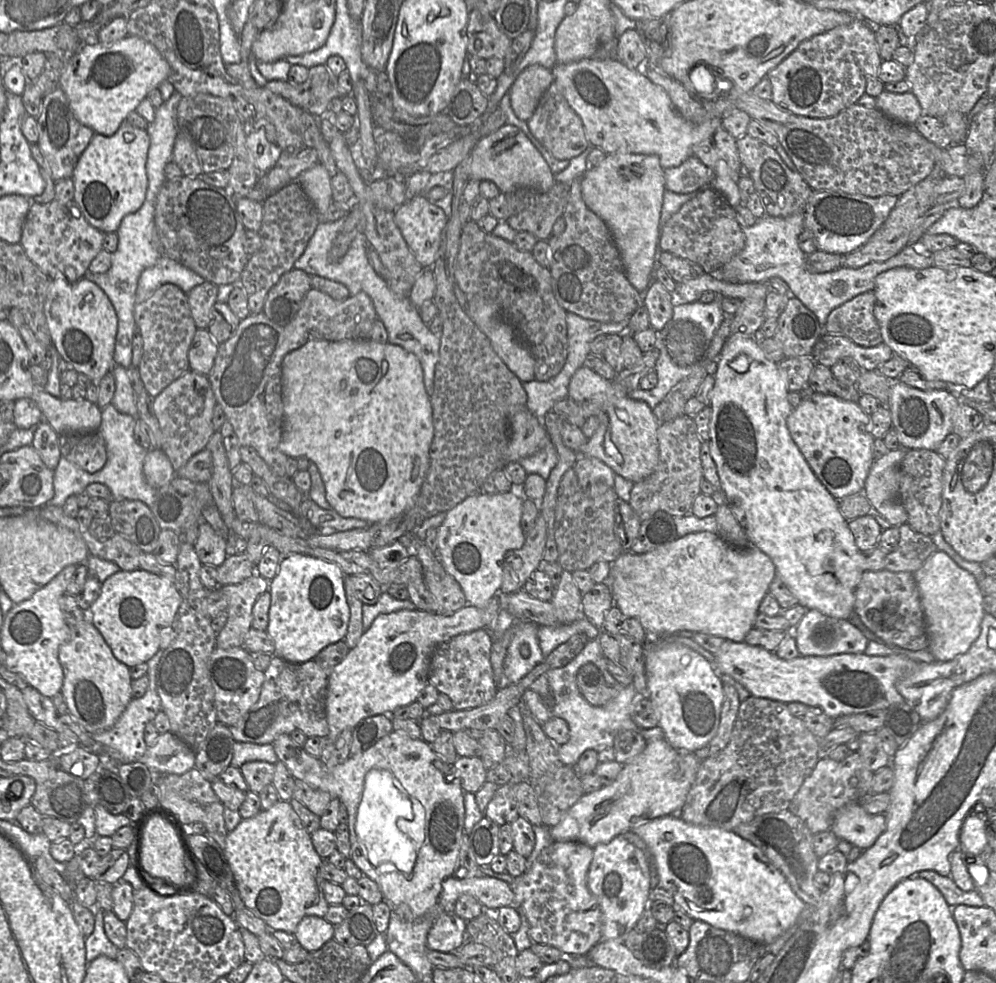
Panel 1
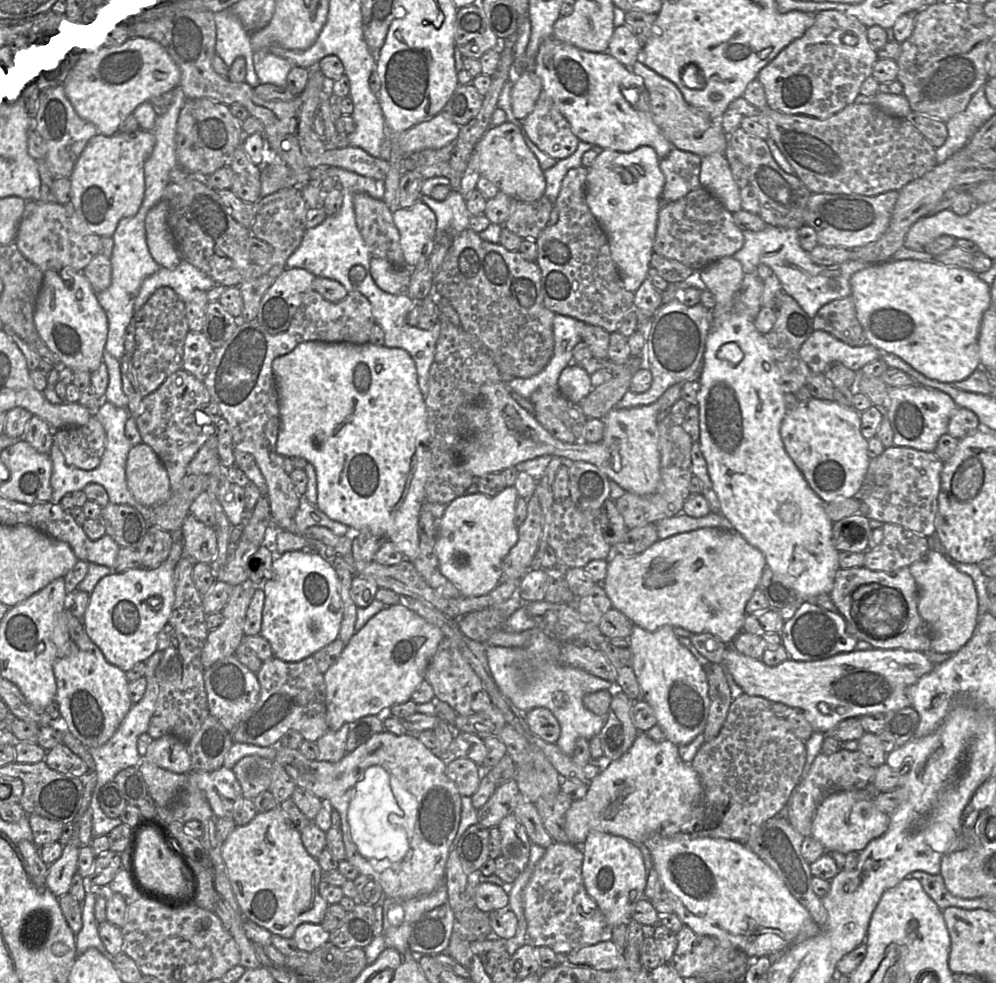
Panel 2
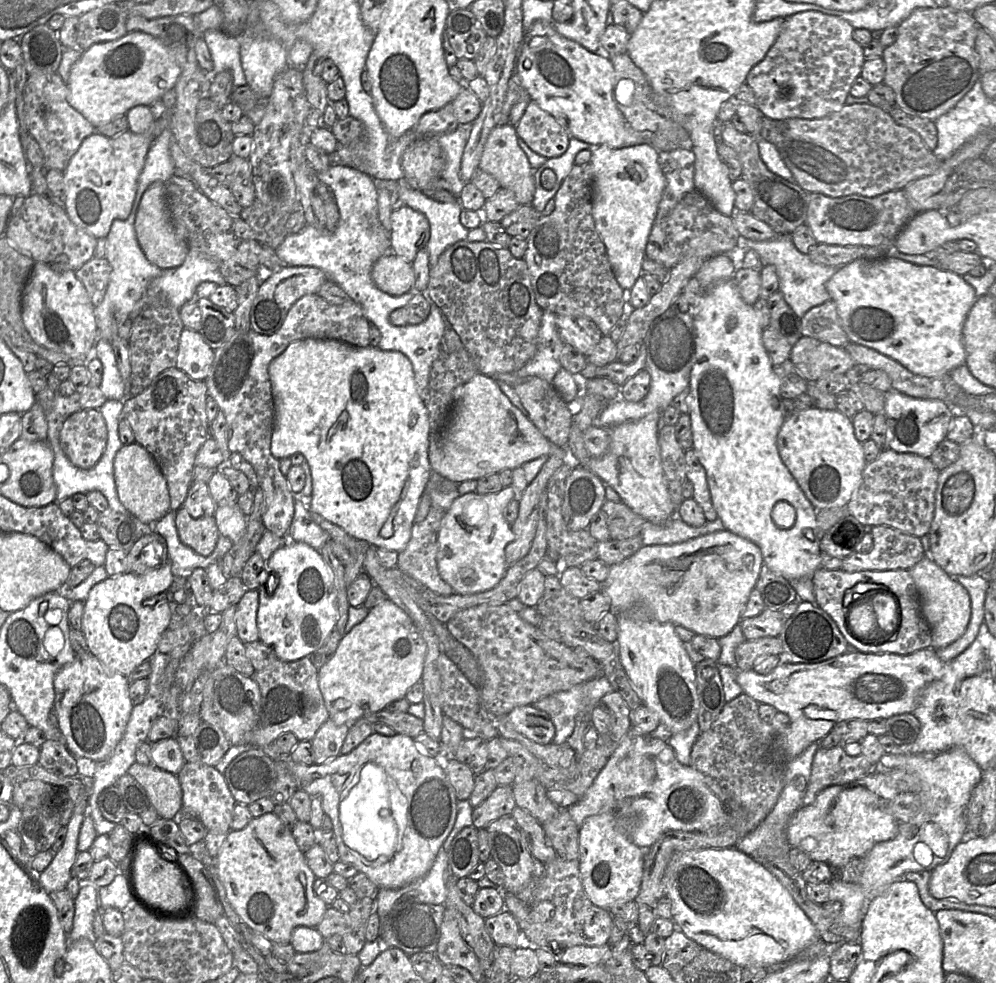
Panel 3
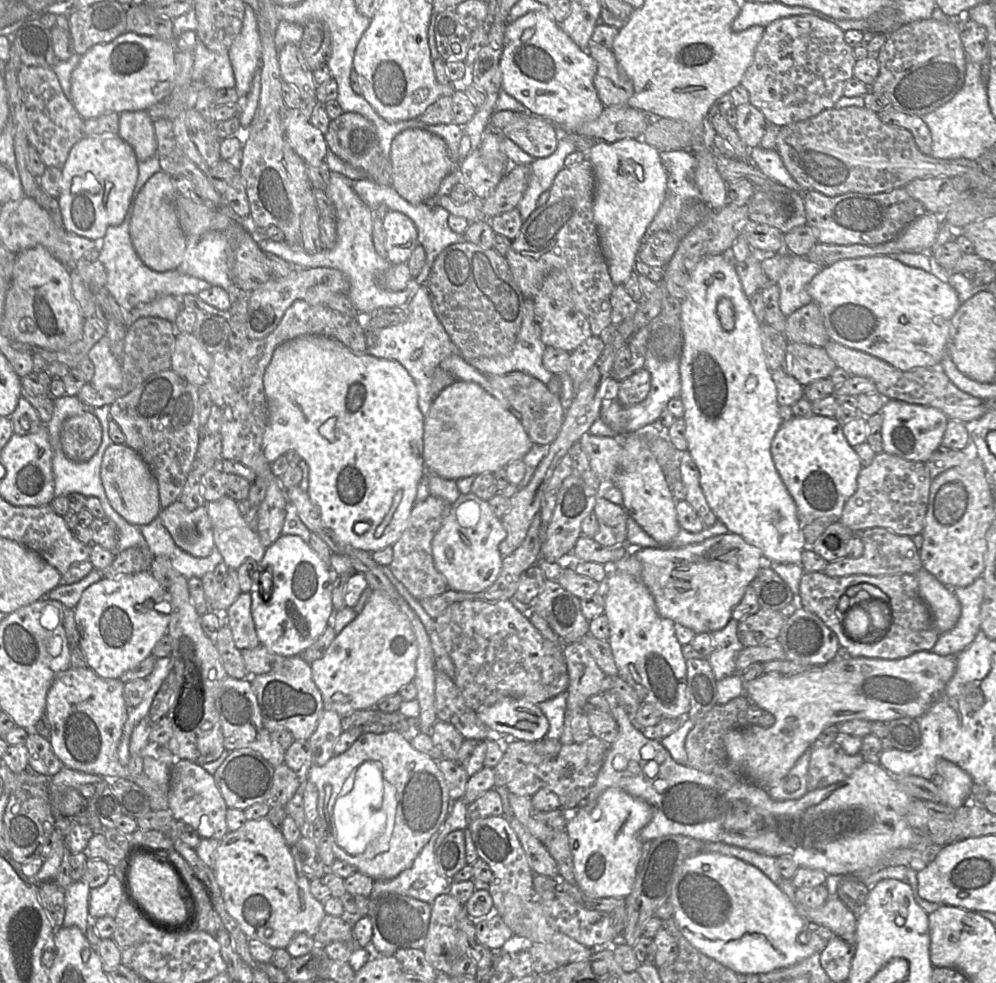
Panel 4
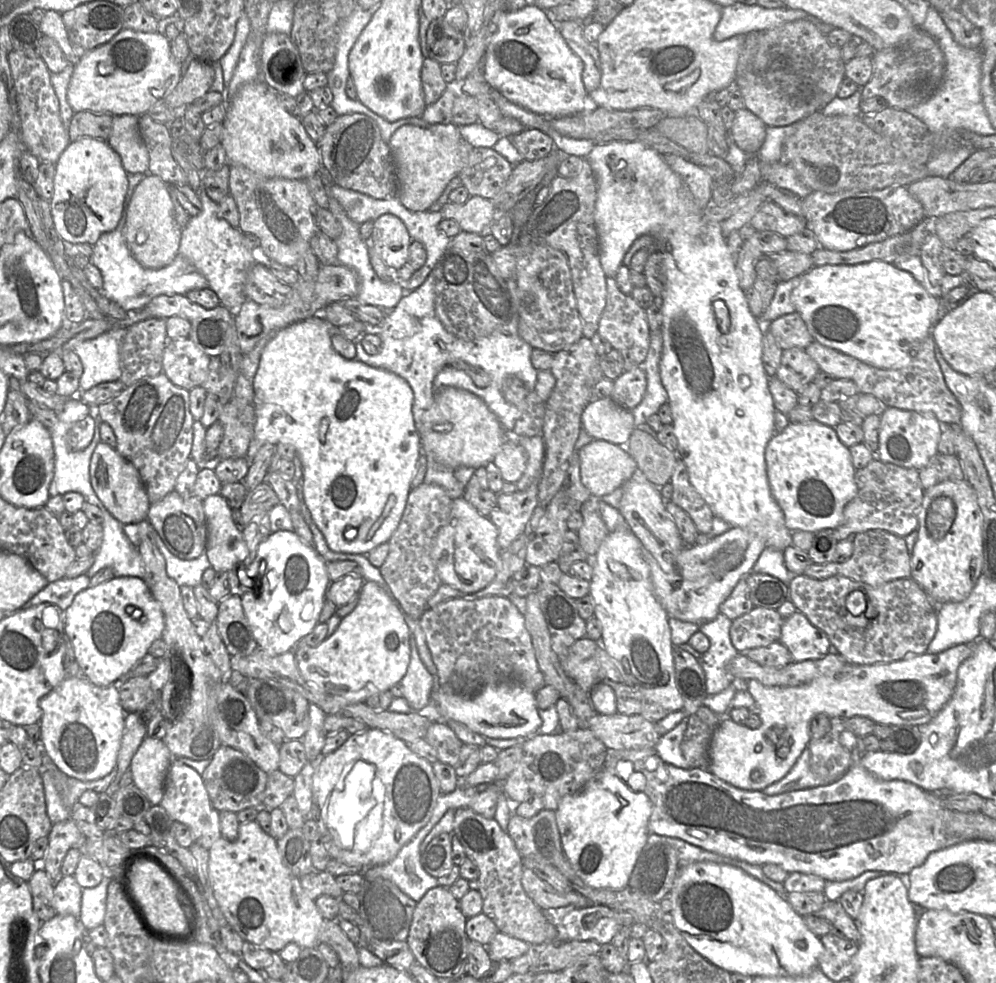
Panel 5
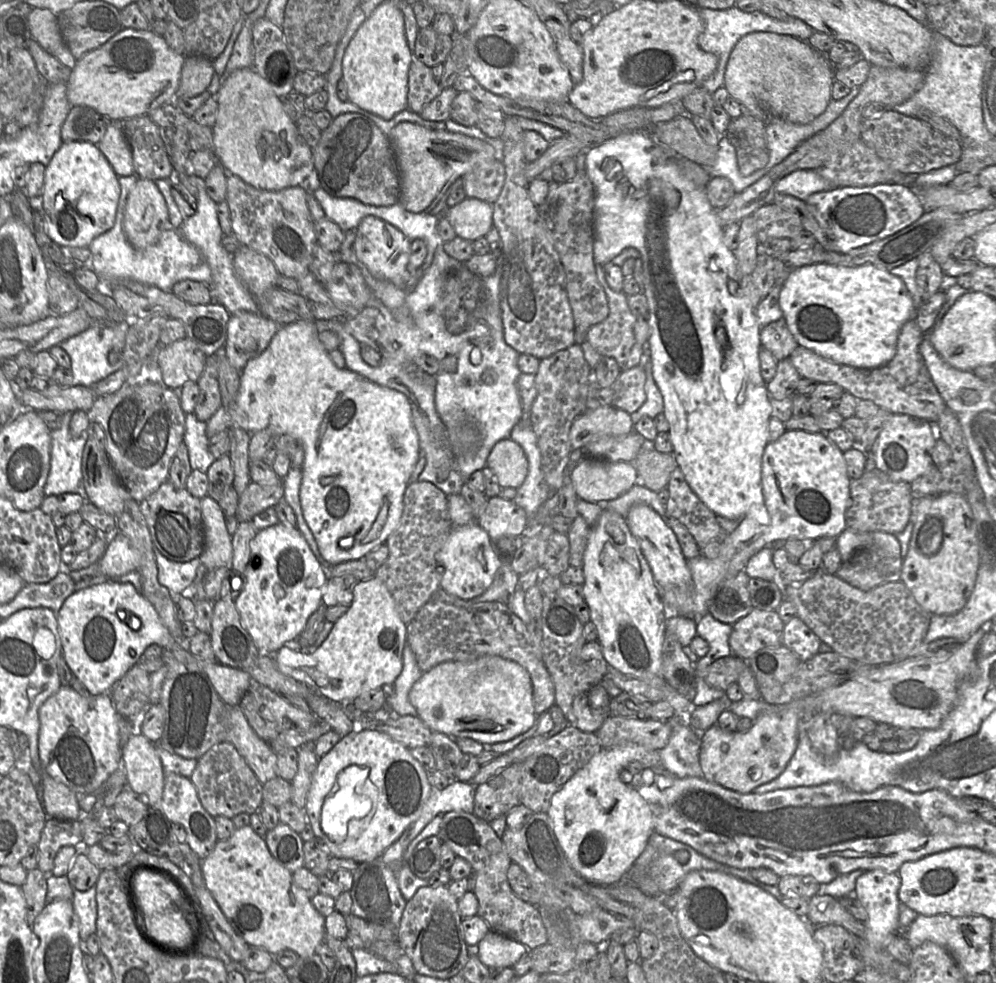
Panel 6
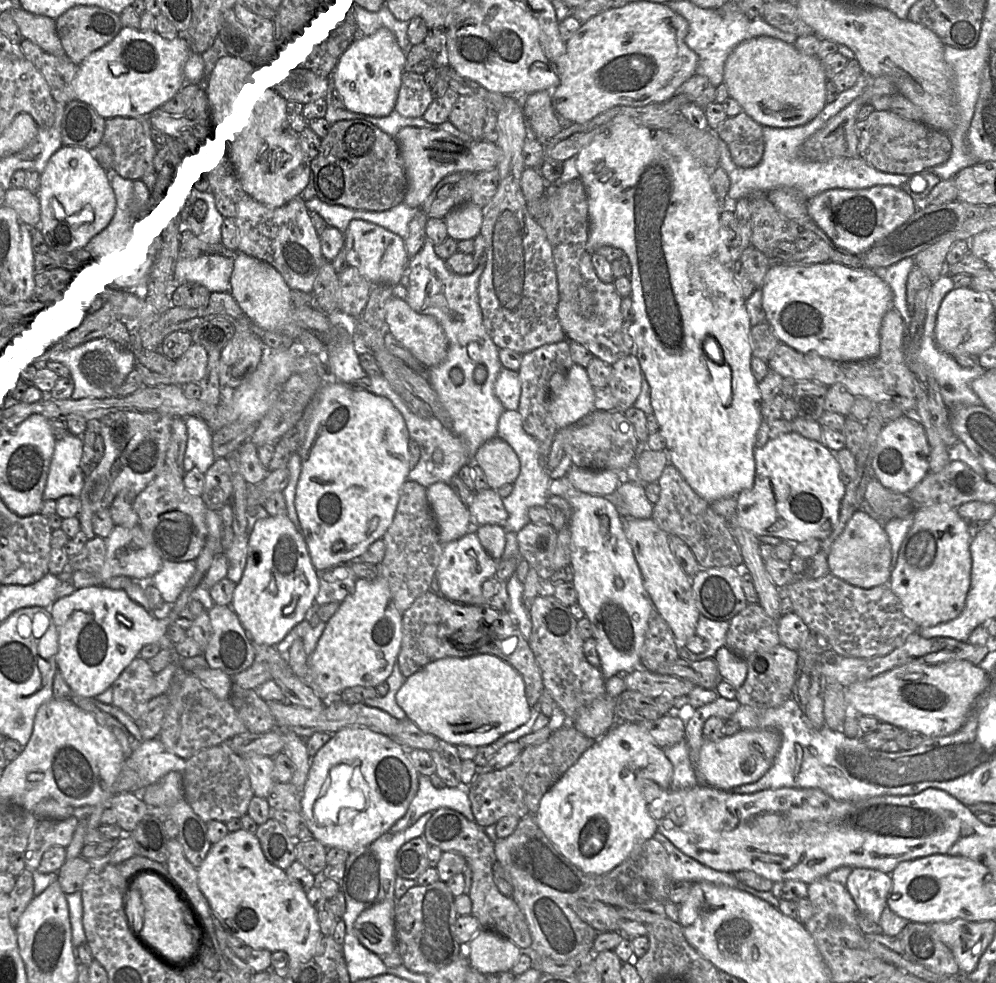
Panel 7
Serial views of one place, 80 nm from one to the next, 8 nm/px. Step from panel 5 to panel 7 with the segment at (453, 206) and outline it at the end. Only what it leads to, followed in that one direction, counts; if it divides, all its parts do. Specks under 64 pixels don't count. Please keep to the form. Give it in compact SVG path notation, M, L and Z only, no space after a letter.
M471 201L453 209L444 218L448 237L456 241L478 236L482 220L482 208Z

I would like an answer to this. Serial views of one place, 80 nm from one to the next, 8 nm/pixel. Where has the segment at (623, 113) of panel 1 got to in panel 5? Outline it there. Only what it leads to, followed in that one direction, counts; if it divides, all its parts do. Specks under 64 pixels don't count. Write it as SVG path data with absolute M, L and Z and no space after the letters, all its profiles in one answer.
M536 5L502 11L484 59L488 84L512 103L535 114L564 117L597 108L583 84L583 61L571 50L546 12Z

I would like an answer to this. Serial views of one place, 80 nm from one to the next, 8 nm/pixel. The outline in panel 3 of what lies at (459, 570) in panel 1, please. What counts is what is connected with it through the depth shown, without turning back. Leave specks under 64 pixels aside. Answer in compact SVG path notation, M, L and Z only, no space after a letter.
M510 486L495 494L470 492L459 494L446 510L438 533L437 566L440 576L459 594L475 594L496 586L504 576L505 548L515 538L504 517L508 503L518 496Z

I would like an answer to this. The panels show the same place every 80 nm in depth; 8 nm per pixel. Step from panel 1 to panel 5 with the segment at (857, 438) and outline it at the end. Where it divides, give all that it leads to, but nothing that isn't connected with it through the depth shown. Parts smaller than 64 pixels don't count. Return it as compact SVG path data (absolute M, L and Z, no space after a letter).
M815 419L805 423L790 422L768 442L765 461L771 493L781 507L785 525L791 532L804 530L817 533L827 528L836 529L842 523L844 507L855 498L858 487L850 450L840 441L834 427Z

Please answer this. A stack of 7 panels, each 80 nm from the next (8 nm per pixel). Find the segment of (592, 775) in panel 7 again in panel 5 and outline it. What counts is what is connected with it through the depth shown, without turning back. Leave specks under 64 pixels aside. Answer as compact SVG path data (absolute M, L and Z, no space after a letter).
M602 769L582 792L564 796L555 811L564 853L578 876L593 888L626 888L650 834L648 824L652 803L643 791L635 791L629 787L624 777L627 778L627 773L621 776Z

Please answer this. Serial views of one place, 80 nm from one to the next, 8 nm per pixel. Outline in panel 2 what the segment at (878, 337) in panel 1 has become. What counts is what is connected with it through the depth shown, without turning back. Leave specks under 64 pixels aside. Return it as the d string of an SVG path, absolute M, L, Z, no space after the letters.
M851 295L825 304L812 320L814 331L825 331L852 347L868 344Z

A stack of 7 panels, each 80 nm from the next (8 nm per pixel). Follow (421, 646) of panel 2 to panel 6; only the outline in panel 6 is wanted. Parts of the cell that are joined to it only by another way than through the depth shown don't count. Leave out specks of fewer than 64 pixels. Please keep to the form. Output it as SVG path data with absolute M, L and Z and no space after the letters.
M376 577L359 580L347 612L333 624L326 640L310 654L304 653L297 639L286 643L274 655L281 673L313 688L318 694L334 702L353 701L364 692L393 684L403 668L403 652L407 643L407 624L399 615L395 602L385 584Z

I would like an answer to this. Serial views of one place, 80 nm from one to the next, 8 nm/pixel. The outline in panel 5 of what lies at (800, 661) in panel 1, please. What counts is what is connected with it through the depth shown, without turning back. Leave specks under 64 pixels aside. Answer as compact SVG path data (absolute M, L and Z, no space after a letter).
M975 643L958 644L937 654L925 652L890 663L850 664L834 675L822 676L800 686L766 686L755 679L749 679L747 691L756 703L761 724L757 728L749 728L724 717L711 738L708 770L735 787L762 791L782 779L808 747L811 740L810 721L819 713L826 714L829 718L841 719L865 716L875 723L889 726L920 726L928 723L952 697L959 666L971 656Z

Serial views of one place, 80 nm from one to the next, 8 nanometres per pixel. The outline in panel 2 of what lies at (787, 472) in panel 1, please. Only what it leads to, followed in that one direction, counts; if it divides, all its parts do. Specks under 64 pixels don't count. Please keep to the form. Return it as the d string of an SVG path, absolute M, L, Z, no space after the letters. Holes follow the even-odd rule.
M735 310L725 314L720 320L714 319L706 339L698 379L700 388L696 405L699 409L699 444L720 502L720 514L729 521L734 531L763 553L766 567L785 579L797 592L800 600L808 601L829 596L836 573L840 569L840 552L832 541L833 522L826 514L826 503L810 488L785 450L780 427L787 410L776 362L753 319ZM785 502L797 507L793 523L784 523L778 516L778 508Z

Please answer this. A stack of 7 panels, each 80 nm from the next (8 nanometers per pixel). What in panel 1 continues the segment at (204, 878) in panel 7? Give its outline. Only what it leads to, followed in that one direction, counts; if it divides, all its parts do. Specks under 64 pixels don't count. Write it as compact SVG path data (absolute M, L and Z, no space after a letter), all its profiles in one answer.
M278 800L268 810L242 819L237 827L228 833L225 840L225 856L234 875L236 887L245 907L263 920L271 931L294 933L305 916L324 917L329 903L323 893L323 859L316 852L311 834L302 826L289 801Z

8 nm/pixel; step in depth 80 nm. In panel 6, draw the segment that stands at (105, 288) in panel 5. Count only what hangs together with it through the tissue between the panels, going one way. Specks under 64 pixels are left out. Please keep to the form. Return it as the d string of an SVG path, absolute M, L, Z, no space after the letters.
M136 175L119 177L121 193L115 223L111 229L97 236L89 245L90 264L103 281L135 280L155 286L163 292L171 292L175 283L181 280L194 280L211 286L211 268L193 244L188 242L177 229L164 230L158 241L144 250L134 248L124 232L124 214L130 191L139 178Z

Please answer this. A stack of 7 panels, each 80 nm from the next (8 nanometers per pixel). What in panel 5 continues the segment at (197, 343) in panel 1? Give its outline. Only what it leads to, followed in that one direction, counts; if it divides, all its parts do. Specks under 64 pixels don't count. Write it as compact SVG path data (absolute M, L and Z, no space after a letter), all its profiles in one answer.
M190 337L169 340L163 354L162 372L173 384L191 390L202 386L210 370L211 358Z

